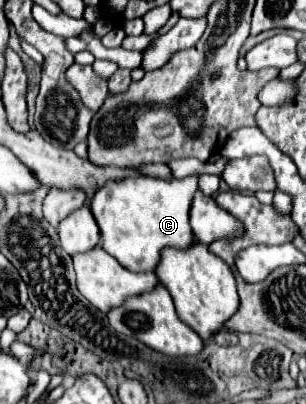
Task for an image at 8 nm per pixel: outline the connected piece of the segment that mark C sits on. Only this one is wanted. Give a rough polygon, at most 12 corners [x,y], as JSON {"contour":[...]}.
{"contour":[[198,174],[108,182],[92,198],[102,248],[154,272],[192,248]]}

